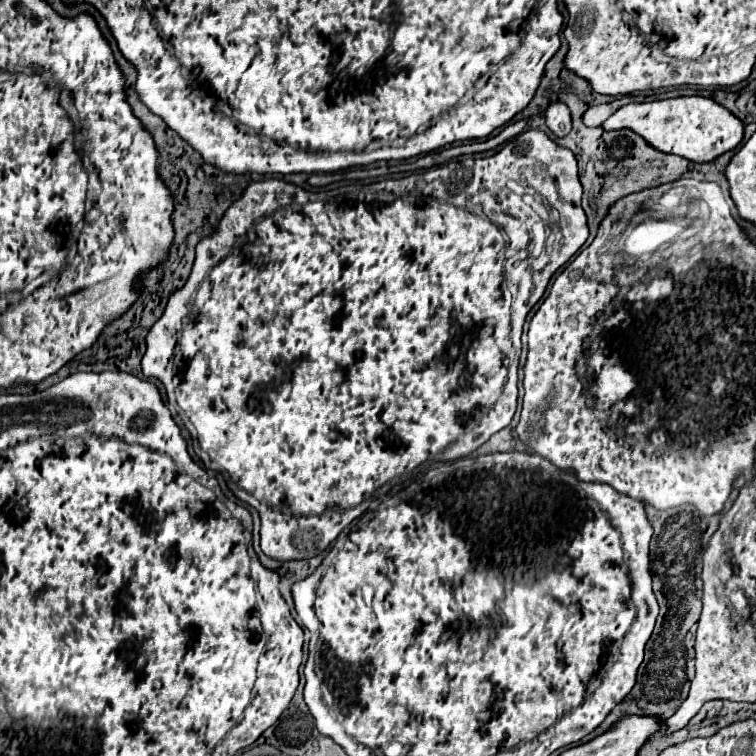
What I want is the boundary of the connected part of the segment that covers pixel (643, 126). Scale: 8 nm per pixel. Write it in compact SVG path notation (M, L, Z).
M680 96L646 104L628 104L616 110L604 124L606 130L630 128L646 138L654 148L666 154L678 154L692 162L710 162L720 154L734 150L744 138L744 124L728 108L704 96Z

